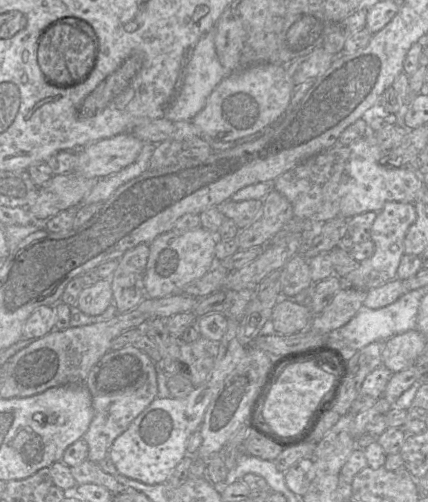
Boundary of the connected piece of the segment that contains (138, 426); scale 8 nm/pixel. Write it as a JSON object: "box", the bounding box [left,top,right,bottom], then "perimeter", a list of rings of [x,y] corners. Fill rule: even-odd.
{"box":[108,320,247,485],"perimeter":[[[227,320],[227,330],[219,342],[219,351],[214,358],[214,365],[208,379],[202,385],[195,387],[185,398],[157,397],[131,422],[127,430],[115,439],[108,457],[113,461],[120,475],[147,485],[164,483],[188,454],[186,449],[188,439],[199,430],[208,405],[219,393],[226,377],[247,356],[247,347],[241,345],[237,339],[239,322]]]}

